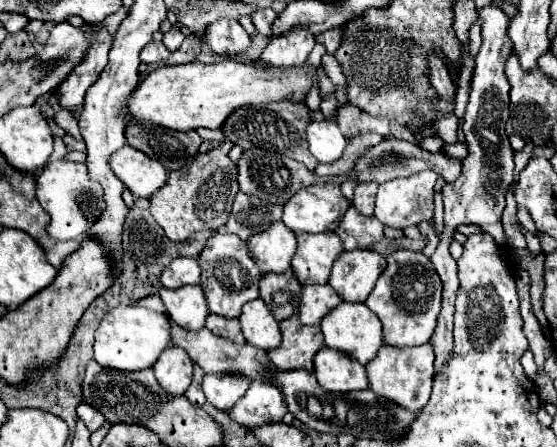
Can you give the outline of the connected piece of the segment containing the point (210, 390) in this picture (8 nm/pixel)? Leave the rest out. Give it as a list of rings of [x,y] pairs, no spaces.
[[[207,374],[203,378],[203,392],[207,402],[227,412],[247,392],[249,384],[251,380],[241,374]]]

